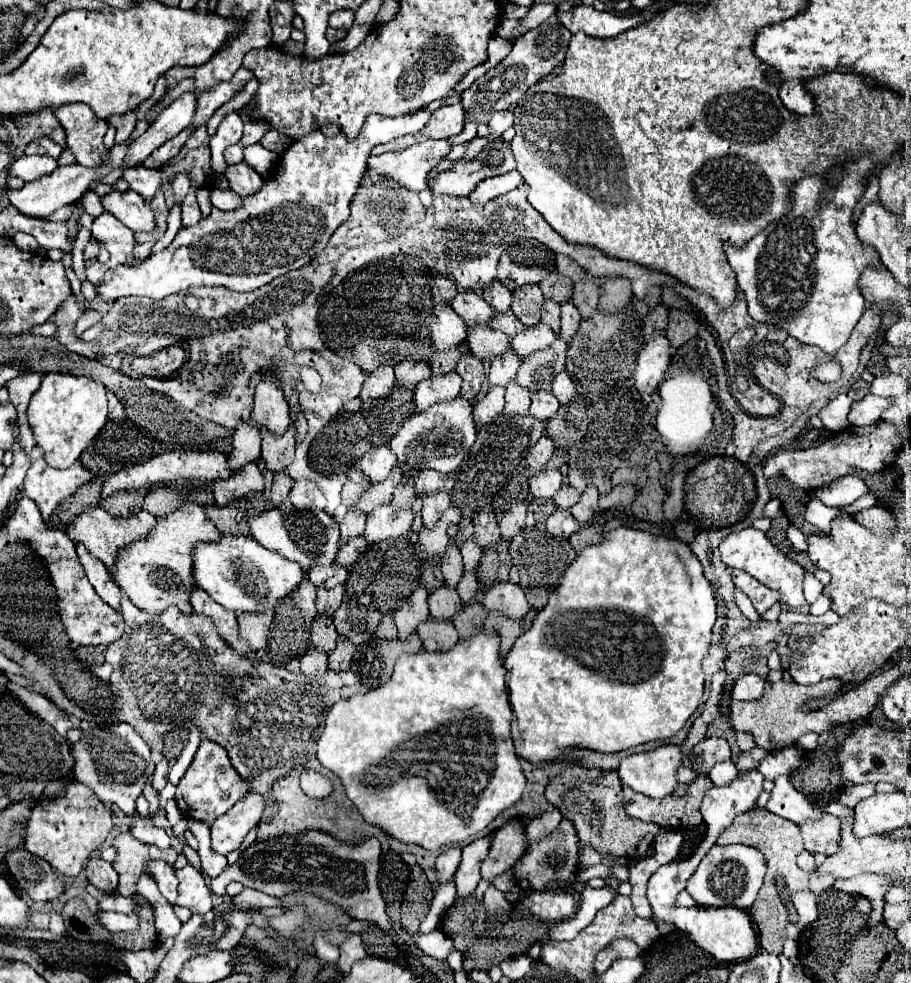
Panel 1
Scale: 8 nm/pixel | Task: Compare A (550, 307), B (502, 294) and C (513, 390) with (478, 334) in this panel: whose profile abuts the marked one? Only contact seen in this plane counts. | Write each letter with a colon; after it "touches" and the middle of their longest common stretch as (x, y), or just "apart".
A: apart
B: apart
C: apart

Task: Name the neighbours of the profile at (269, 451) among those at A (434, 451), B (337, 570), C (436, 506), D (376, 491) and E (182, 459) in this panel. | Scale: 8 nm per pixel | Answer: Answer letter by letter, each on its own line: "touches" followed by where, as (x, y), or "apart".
A: apart
B: apart
C: apart
D: apart
E: apart

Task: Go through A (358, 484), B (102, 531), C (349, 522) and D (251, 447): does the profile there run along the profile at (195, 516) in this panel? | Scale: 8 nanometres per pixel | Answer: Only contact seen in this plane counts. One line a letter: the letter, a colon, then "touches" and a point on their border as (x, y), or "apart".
A: apart
B: touches (130, 542)
C: apart
D: apart

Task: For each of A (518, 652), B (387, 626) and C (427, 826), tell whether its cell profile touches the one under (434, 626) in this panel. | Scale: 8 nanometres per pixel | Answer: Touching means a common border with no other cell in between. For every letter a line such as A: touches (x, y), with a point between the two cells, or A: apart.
A: apart
B: apart
C: touches (441, 650)

